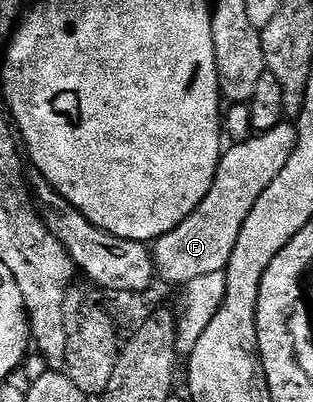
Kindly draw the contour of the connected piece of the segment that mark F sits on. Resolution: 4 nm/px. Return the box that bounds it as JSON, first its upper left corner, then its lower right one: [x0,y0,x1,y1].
[152,121,297,288]

